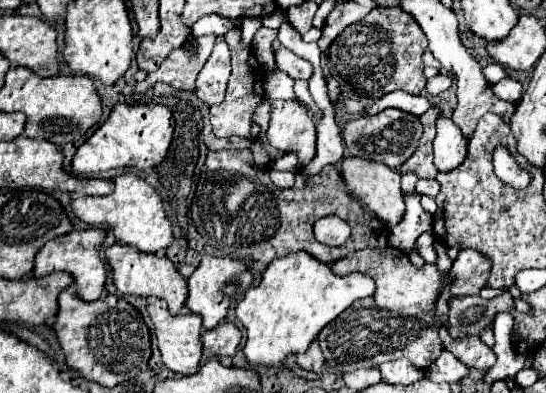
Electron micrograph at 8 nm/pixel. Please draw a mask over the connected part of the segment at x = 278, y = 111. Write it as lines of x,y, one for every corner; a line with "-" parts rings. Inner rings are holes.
300,100
270,102
270,126
266,136
274,148
298,154
300,166
306,166
316,154
314,120

